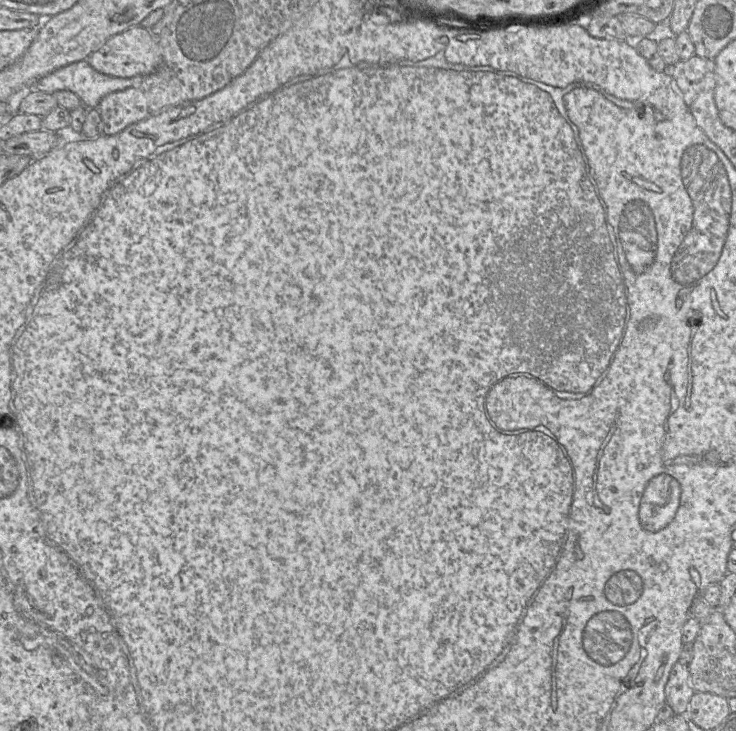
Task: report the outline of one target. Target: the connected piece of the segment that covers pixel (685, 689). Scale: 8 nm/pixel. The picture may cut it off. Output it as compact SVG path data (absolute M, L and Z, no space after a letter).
M677 661L665 685L665 702L673 709L675 715L685 715L694 693L688 664Z

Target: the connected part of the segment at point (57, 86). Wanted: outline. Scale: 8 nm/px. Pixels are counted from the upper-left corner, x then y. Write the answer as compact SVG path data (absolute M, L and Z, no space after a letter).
M81 60L38 79L32 88L52 94L59 90L69 90L81 99L86 108L96 108L104 96L138 87L142 81L142 76L119 78L100 73L87 60Z

